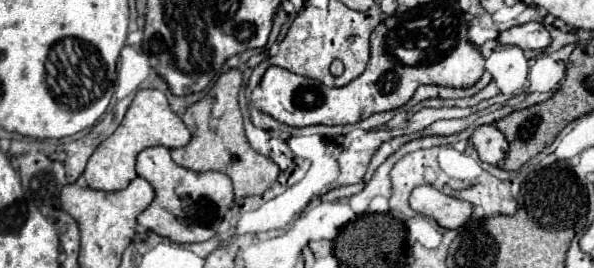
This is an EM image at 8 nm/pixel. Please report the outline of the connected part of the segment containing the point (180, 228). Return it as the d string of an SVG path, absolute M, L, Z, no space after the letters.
M165 146L145 148L137 156L137 174L145 178L155 190L155 200L145 212L139 214L137 222L143 228L153 230L155 234L177 244L193 244L213 238L225 212L233 204L233 186L227 174L187 170L171 160L169 148Z

